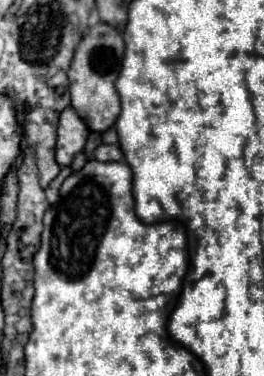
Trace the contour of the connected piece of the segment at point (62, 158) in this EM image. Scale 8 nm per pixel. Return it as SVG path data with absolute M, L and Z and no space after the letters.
M68 107L60 113L58 143L56 143L56 163L60 167L68 167L72 163L72 159L78 153L82 153L88 133L90 131L88 131L86 123L76 115L76 111L72 107Z

